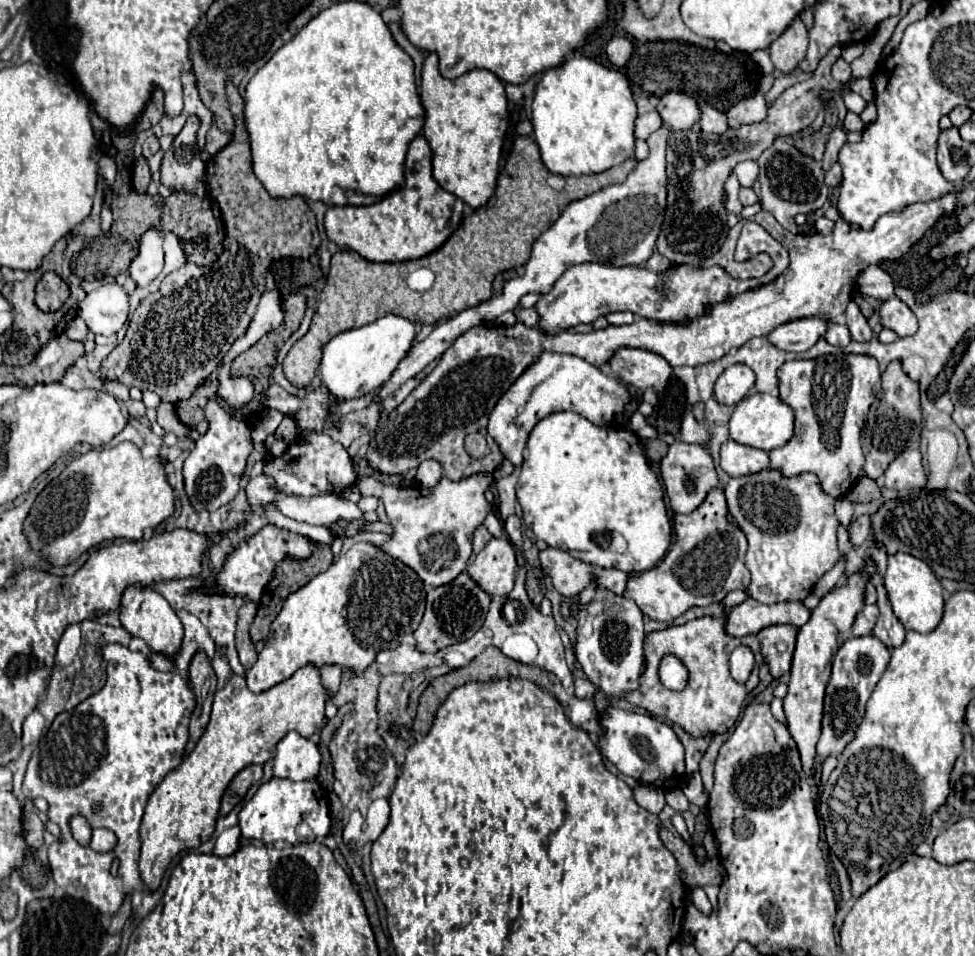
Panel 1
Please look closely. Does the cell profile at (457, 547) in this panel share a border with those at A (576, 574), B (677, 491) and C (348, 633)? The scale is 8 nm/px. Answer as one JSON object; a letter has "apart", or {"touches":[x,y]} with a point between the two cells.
{"A":"apart","B":"apart","C":{"touches":[405,565]}}

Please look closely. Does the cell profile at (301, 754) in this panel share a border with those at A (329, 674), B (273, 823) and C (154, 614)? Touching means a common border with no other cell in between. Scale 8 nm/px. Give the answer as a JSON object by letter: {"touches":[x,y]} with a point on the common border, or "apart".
{"A":"apart","B":{"touches":[294,779]},"C":"apart"}

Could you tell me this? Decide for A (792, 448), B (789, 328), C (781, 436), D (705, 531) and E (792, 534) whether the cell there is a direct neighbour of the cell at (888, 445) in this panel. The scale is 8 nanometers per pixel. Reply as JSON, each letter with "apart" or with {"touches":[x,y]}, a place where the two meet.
{"A":{"touches":[864,423]},"B":"apart","C":"apart","D":"apart","E":"apart"}

